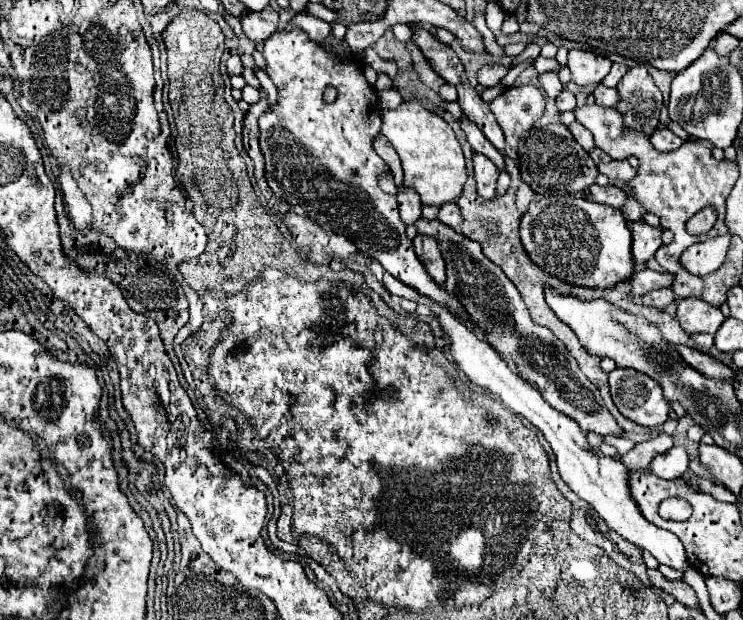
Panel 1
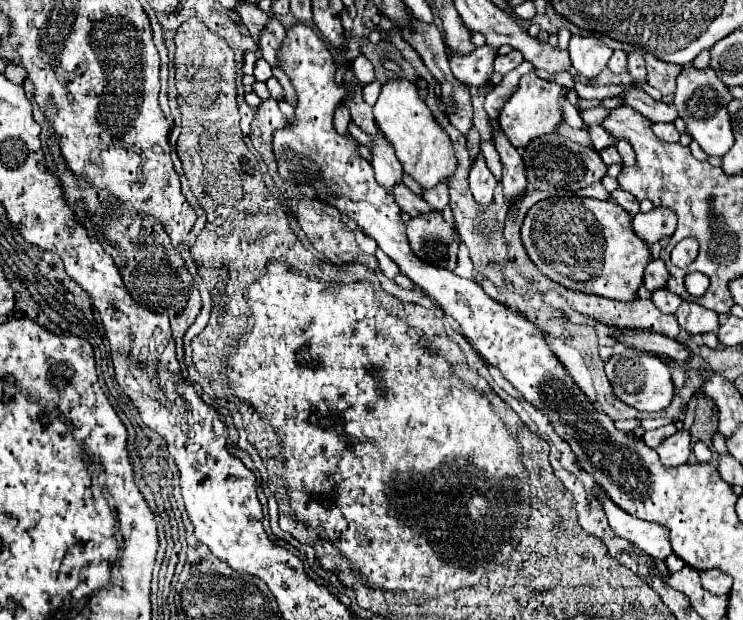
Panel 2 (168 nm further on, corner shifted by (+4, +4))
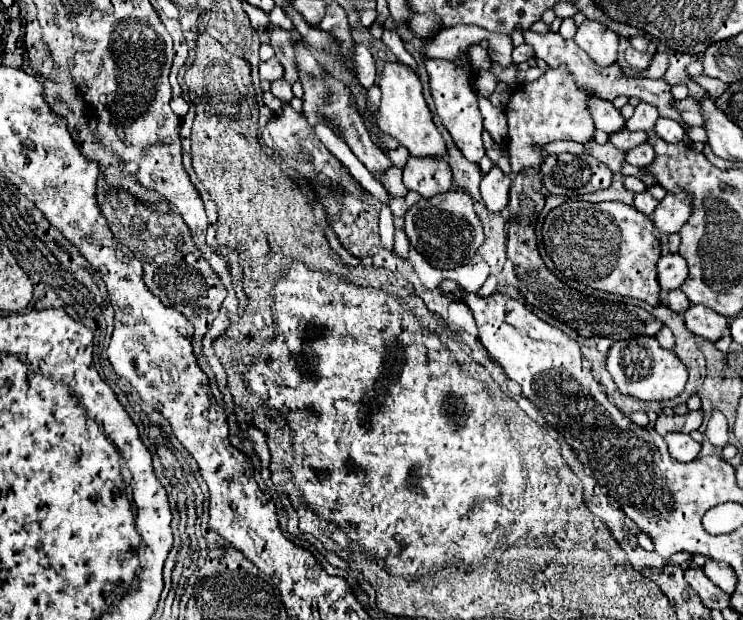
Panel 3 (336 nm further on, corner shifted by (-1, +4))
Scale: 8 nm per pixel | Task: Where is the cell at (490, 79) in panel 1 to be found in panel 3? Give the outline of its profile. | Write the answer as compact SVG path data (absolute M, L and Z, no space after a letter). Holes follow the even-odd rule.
M525 43L513 49L513 63L517 63L517 65L529 61L531 57L533 57L533 49L529 45L525 45Z

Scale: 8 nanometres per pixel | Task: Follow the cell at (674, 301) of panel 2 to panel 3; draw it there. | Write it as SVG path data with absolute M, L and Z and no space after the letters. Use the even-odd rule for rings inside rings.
M673 289L667 293L667 307L675 313L683 313L689 307L689 299L685 297L685 293L681 289Z

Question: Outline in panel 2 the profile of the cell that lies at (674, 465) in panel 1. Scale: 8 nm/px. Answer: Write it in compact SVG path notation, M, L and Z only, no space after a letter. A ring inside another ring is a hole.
M700 389L696 390L690 401L687 403L687 412L684 422L684 428L678 433L674 433L672 437L668 437L666 441L662 441L658 445L658 455L660 455L660 461L662 465L666 467L678 467L682 463L688 461L690 457L690 435L689 430L694 422L695 406L698 401Z

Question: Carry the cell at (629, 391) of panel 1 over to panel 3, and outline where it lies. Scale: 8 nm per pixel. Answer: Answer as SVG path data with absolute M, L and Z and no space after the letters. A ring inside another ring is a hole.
M635 337L629 341L613 343L607 355L607 371L611 373L621 393L647 403L671 401L685 389L687 383L685 365L679 361L677 355L661 349L655 337Z

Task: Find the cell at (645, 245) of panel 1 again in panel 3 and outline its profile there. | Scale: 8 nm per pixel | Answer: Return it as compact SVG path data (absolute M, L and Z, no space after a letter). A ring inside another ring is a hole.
M667 193L653 211L651 221L659 233L671 235L679 233L683 223L689 219L689 213L691 213L691 201L689 197L685 197L685 193L679 195Z

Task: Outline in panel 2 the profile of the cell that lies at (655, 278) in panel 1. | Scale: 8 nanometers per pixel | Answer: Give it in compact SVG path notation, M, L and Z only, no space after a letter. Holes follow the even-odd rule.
M660 259L650 261L646 267L646 273L644 273L644 287L650 291L656 291L660 287L666 287L666 281L668 281L668 269L666 269L664 261L660 261Z

